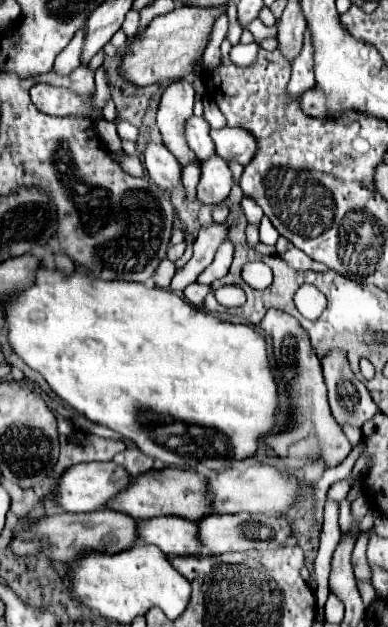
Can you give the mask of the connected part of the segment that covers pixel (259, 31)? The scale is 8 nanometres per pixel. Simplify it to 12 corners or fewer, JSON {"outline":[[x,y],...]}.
{"outline":[[258,19],[250,21],[246,29],[260,43],[264,37],[276,36],[278,22],[264,27]]}

